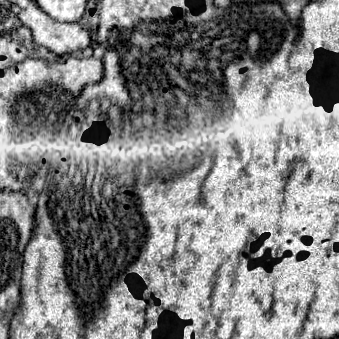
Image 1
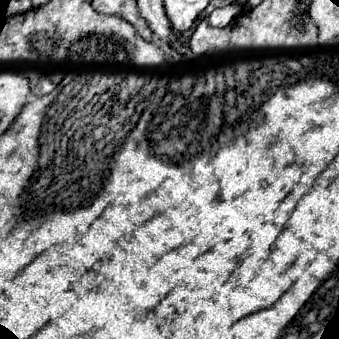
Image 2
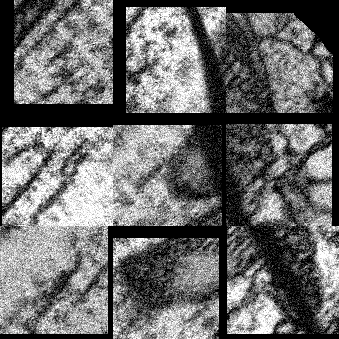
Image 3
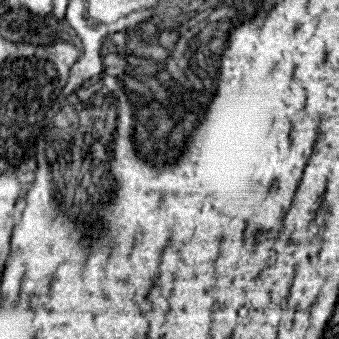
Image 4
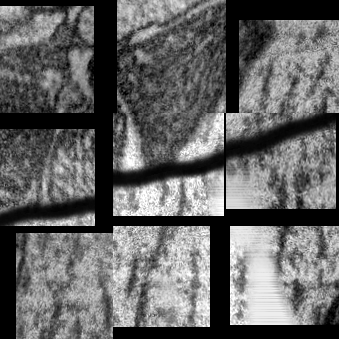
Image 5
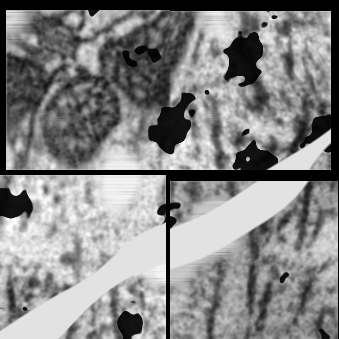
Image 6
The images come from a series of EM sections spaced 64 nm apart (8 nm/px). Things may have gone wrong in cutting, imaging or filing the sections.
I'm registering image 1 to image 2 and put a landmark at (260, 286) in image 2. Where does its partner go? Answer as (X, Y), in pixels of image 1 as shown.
(320, 228)

